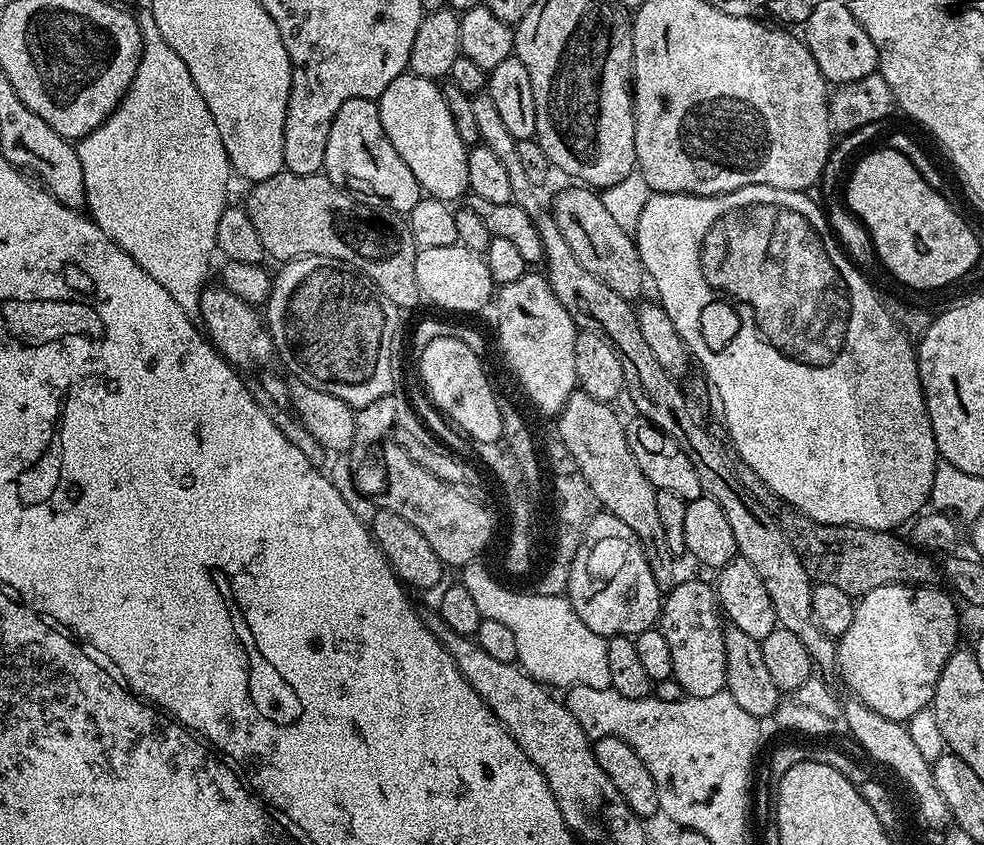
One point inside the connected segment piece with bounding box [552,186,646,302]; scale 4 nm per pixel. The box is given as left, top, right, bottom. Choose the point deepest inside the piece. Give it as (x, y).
(610, 253)

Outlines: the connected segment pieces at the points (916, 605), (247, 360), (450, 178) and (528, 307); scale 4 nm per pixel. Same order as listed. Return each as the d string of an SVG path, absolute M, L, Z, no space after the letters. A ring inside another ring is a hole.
M915 584L878 586L856 600L854 622L850 622L850 630L846 630L846 634L838 637L835 667L840 668L845 686L852 691L849 693L870 706L870 710L891 720L906 722L931 705L942 666L946 666L953 652L957 651L956 640L961 639L958 604L947 591L939 592L938 589L936 586Z
M222 286L205 287L200 299L199 321L202 323L203 331L211 340L213 347L224 355L225 360L237 369L256 368L263 369L271 365L274 360L274 349L272 347L272 335L268 332L265 321L262 319L253 305L242 302L242 298L235 296L230 290Z
M409 70L386 86L384 93L378 97L378 103L382 130L386 130L390 146L398 150L398 158L410 166L410 174L414 174L420 183L421 193L445 202L456 202L460 195L463 197L469 191L469 149L454 126L454 118L450 118L450 106L444 97L443 87L437 81L422 78Z
M536 270L525 271L522 278L514 278L514 282L499 285L494 296L494 307L500 315L496 324L496 332L500 335L500 348L504 351L504 360L512 367L518 383L524 387L526 395L540 412L555 417L566 406L572 392L577 391L576 371L574 370L574 342L578 325L570 318L566 306L558 302L554 290L548 285L547 275L540 276Z

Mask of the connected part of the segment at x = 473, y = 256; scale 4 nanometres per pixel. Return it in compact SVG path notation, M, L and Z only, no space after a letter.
M457 244L454 247L421 248L415 256L414 274L421 295L452 312L478 312L493 299L496 283L481 255Z

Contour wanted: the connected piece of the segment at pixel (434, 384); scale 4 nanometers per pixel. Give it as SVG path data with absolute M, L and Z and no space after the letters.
M436 340L436 344L431 344L428 352L423 353L424 357L418 360L419 381L437 410L475 443L501 443L501 401L496 398L496 392L488 381L488 372L483 364L485 361L478 354L468 352L465 344L456 344L456 340Z

